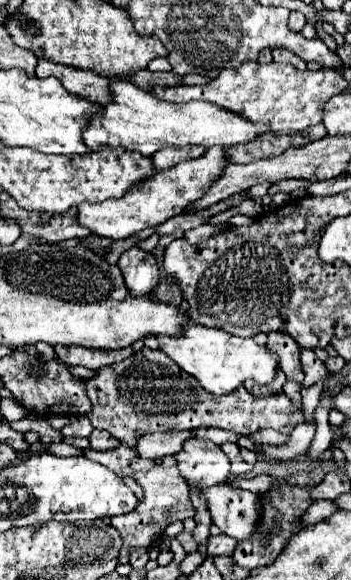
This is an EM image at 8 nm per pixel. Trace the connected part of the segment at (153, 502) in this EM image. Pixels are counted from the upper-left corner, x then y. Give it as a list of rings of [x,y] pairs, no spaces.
[[[154,468],[154,470],[148,470],[148,472],[138,472],[138,476],[134,480],[144,490],[142,502],[132,512],[122,514],[122,516],[114,516],[110,520],[110,524],[118,530],[118,534],[122,536],[122,542],[124,542],[122,550],[120,550],[120,556],[118,556],[120,564],[128,564],[130,562],[132,550],[158,546],[164,530],[174,520],[184,520],[184,518],[192,518],[194,516],[194,506],[192,506],[192,500],[190,500],[190,488],[178,476],[176,468],[168,468],[168,470],[166,468]]]

